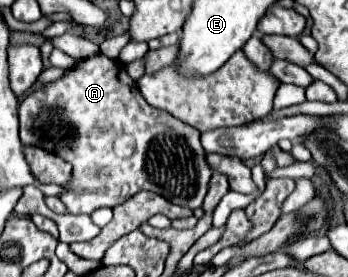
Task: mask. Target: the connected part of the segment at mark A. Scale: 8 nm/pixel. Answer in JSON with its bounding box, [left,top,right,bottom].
[19,54,211,214]

